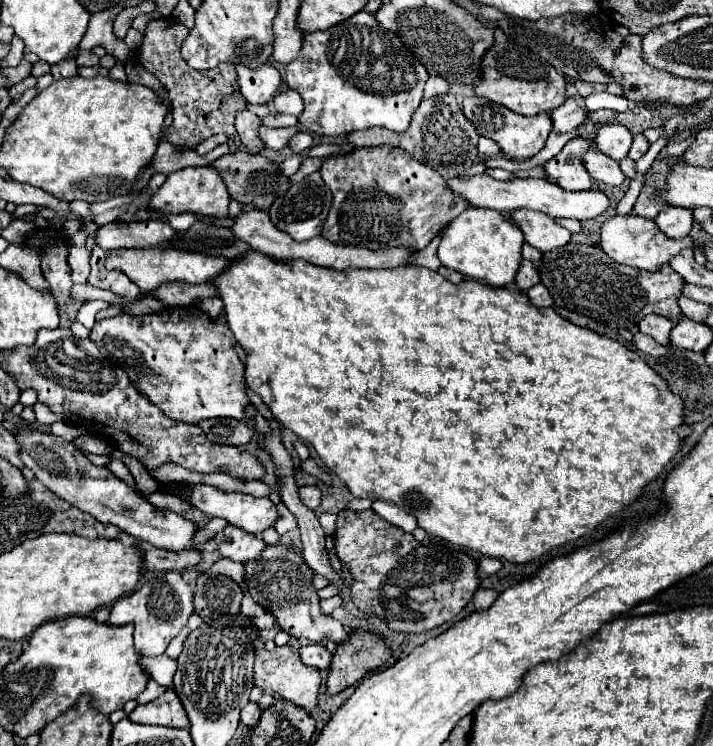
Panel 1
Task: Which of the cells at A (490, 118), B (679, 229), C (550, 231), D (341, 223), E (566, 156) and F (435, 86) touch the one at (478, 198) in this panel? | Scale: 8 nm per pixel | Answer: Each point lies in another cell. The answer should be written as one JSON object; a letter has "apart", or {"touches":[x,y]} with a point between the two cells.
{"A":"apart","B":"apart","C":{"touches":[535,210]},"D":{"touches":[457,194]},"E":{"touches":[567,189]},"F":"apart"}

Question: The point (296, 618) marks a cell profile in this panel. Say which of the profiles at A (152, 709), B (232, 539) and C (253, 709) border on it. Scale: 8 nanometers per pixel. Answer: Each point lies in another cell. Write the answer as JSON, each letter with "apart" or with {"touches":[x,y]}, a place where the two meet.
{"A":"apart","B":{"touches":[256,556]},"C":"apart"}

